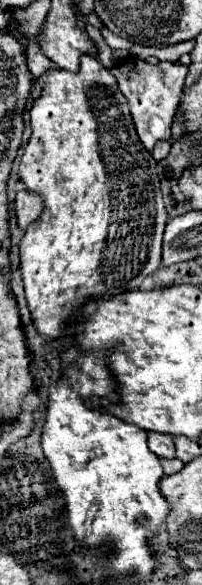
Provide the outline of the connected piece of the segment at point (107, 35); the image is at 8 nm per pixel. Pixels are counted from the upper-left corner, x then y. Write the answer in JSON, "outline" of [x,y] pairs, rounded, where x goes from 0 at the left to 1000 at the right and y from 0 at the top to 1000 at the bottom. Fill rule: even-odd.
{"outline":[[[510,46],[495,51],[510,65],[520,67],[525,74],[554,82],[554,84],[624,84],[639,85],[658,74],[644,68],[629,68],[629,65],[599,65],[594,62],[579,62],[559,58],[545,51],[535,51],[525,46]]]}

